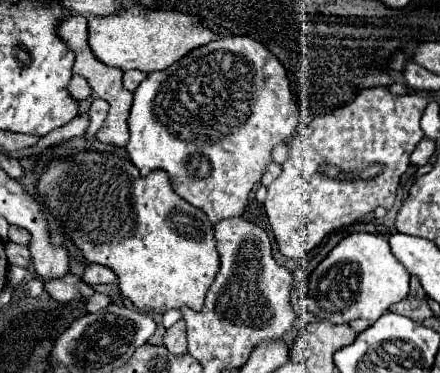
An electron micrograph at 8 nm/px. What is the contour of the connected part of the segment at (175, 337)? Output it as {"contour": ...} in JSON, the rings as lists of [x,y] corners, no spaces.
{"contour":[[[182,319],[166,331],[164,347],[174,355],[186,353],[186,323]]]}

